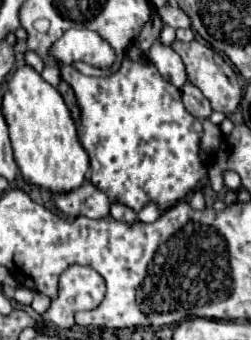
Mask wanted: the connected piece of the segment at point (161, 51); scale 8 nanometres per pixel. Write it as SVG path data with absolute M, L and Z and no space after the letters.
M154 43L148 53L150 61L154 63L154 67L158 69L158 73L172 85L176 87L182 87L186 83L186 69L184 69L184 63L180 59L178 53L174 53L172 47L168 45L162 45L162 43Z

